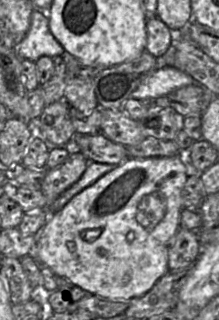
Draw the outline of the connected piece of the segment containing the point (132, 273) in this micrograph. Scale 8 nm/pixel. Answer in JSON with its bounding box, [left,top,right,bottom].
[30,154,187,300]

